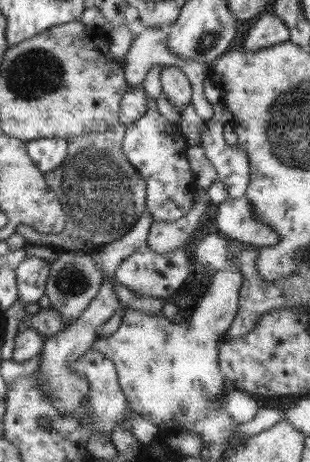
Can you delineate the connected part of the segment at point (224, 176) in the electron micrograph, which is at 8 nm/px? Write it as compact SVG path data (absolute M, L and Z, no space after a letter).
M203 121L200 144L208 160L216 167L218 181L226 185L230 197L243 198L250 184L250 163L246 150L238 144L230 146L224 140L223 123Z

